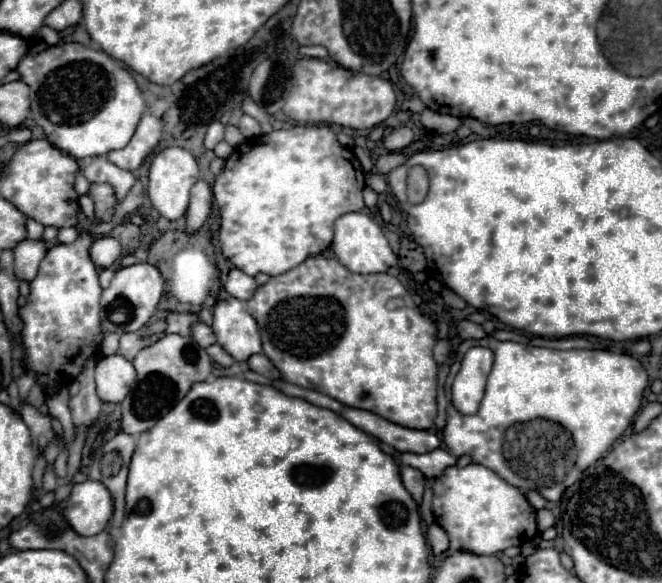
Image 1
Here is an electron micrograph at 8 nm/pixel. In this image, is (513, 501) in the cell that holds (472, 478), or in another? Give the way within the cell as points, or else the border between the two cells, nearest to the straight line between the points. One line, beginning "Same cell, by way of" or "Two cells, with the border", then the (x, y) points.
Same cell, by way of (486, 494)

